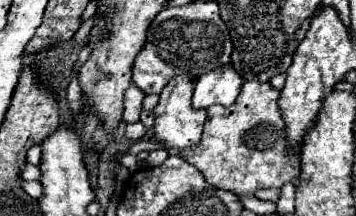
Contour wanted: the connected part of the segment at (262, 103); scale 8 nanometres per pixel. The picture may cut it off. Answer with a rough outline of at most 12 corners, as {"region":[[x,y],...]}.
{"region":[[247,81],[181,153],[237,195],[299,177],[281,93]]}

